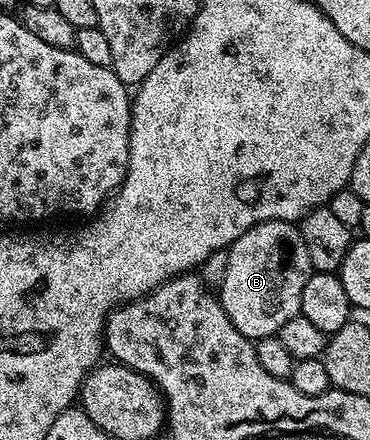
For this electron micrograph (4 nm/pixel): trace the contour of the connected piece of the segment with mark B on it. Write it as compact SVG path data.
M266 220L263 224L252 226L240 238L236 238L226 252L226 268L220 281L220 299L232 326L240 330L248 339L257 341L265 336L276 336L278 331L292 317L299 315L304 284L312 273L308 246L304 246L301 231L289 220Z

